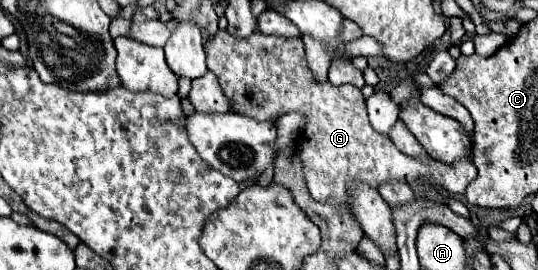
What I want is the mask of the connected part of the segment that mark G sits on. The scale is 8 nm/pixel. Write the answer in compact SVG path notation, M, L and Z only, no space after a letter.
M219 30L213 40L205 42L205 56L207 68L217 76L233 112L271 122L285 112L301 112L305 116L305 136L301 138L299 154L301 164L305 164L309 194L317 202L337 204L339 208L347 208L347 212L351 212L349 190L357 182L365 182L371 188L379 188L385 182L431 182L451 194L463 194L477 176L477 168L469 158L443 164L429 156L425 160L413 160L397 150L389 136L381 136L369 124L365 98L357 86L333 86L329 80L315 80L311 68L307 66L301 38L255 32L245 40L237 40L237 36L229 36L227 30Z

